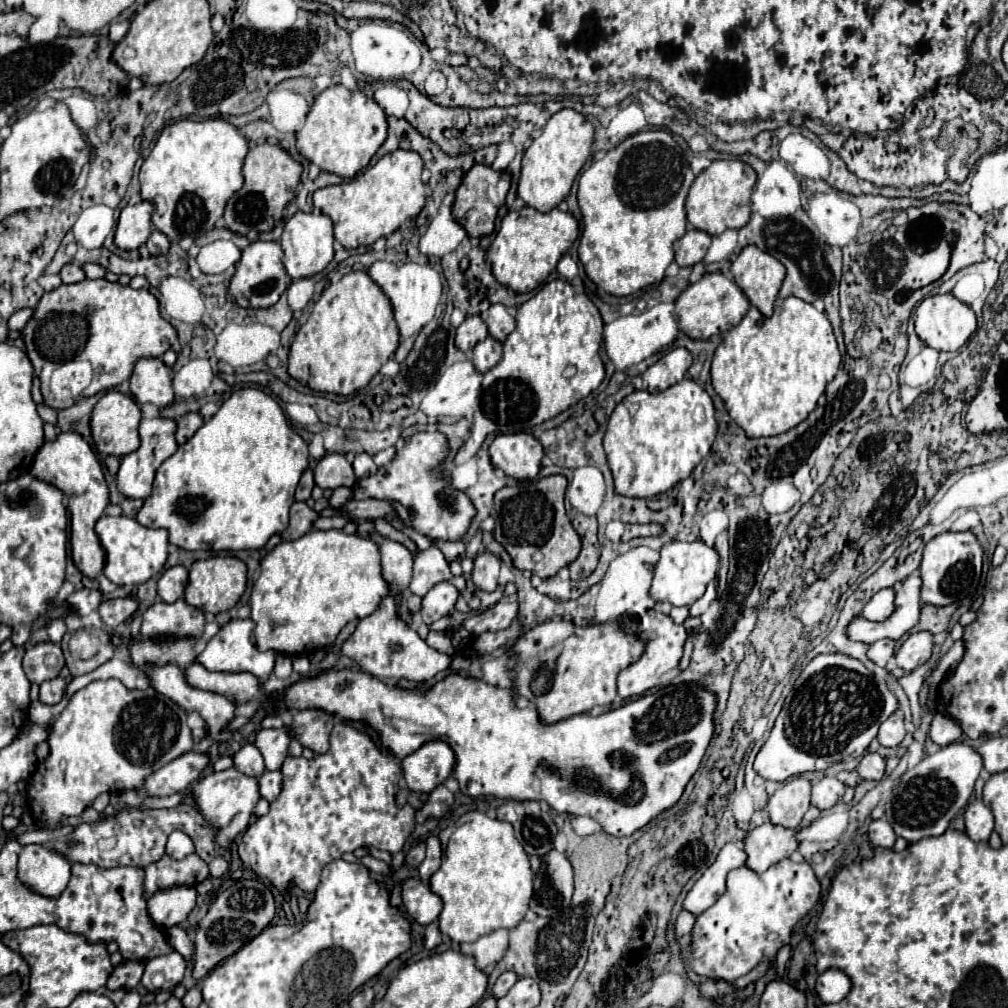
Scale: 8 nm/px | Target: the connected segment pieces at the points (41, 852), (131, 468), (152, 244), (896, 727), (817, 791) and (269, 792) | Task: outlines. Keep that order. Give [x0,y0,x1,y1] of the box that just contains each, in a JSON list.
[[18,845,70,897],[116,417,178,499],[146,231,170,255],[878,711,906,747],[812,777,844,811],[258,771,282,803]]

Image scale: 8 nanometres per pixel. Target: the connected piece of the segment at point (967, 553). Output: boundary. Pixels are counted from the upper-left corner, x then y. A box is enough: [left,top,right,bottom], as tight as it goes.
[920,533,982,607]

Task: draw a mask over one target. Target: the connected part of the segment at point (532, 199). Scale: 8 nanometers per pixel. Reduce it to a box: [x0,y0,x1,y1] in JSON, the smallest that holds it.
[518,109,594,213]

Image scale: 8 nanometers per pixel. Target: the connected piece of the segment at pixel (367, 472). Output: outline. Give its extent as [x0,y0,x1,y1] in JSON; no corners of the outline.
[354,453,378,479]

